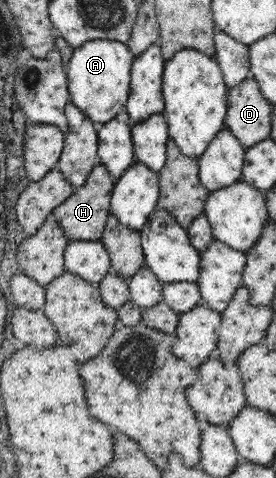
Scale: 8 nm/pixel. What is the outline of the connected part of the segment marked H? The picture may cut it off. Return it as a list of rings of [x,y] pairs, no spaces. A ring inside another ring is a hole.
[[[98,164],[91,170],[86,182],[80,188],[75,187],[74,192],[53,210],[52,214],[57,218],[70,241],[101,241],[107,218],[111,215],[110,201],[115,184],[115,179],[106,167]]]

